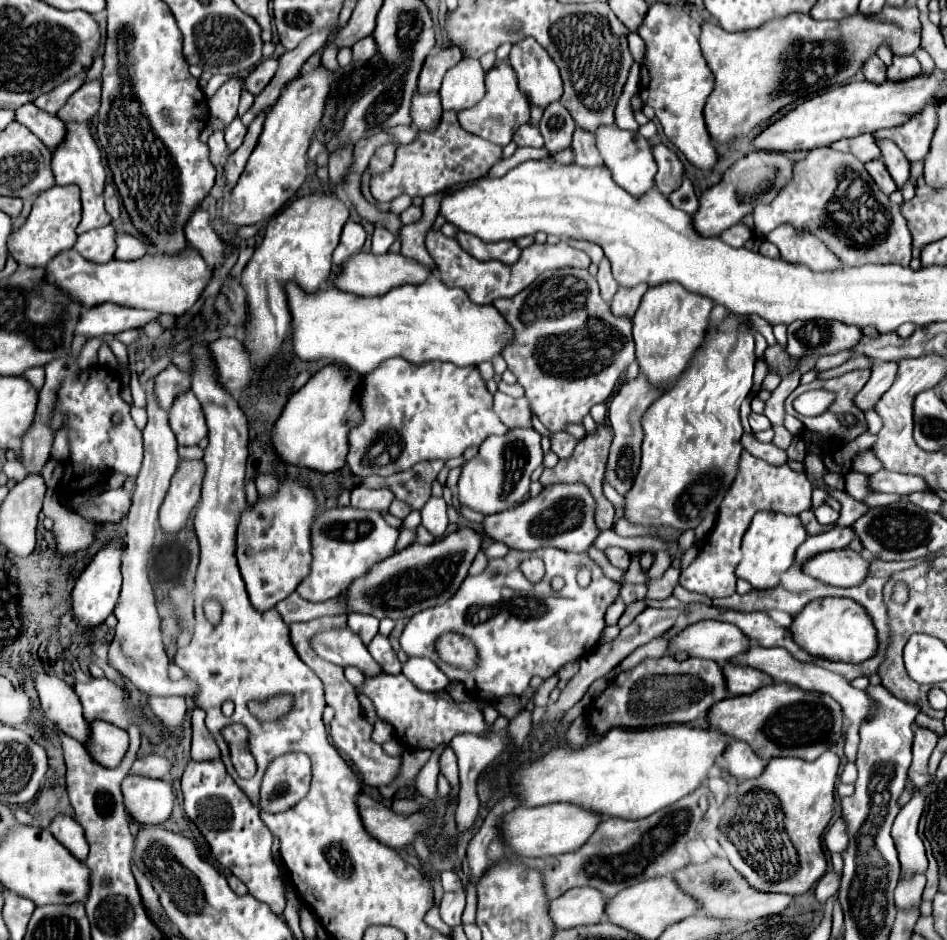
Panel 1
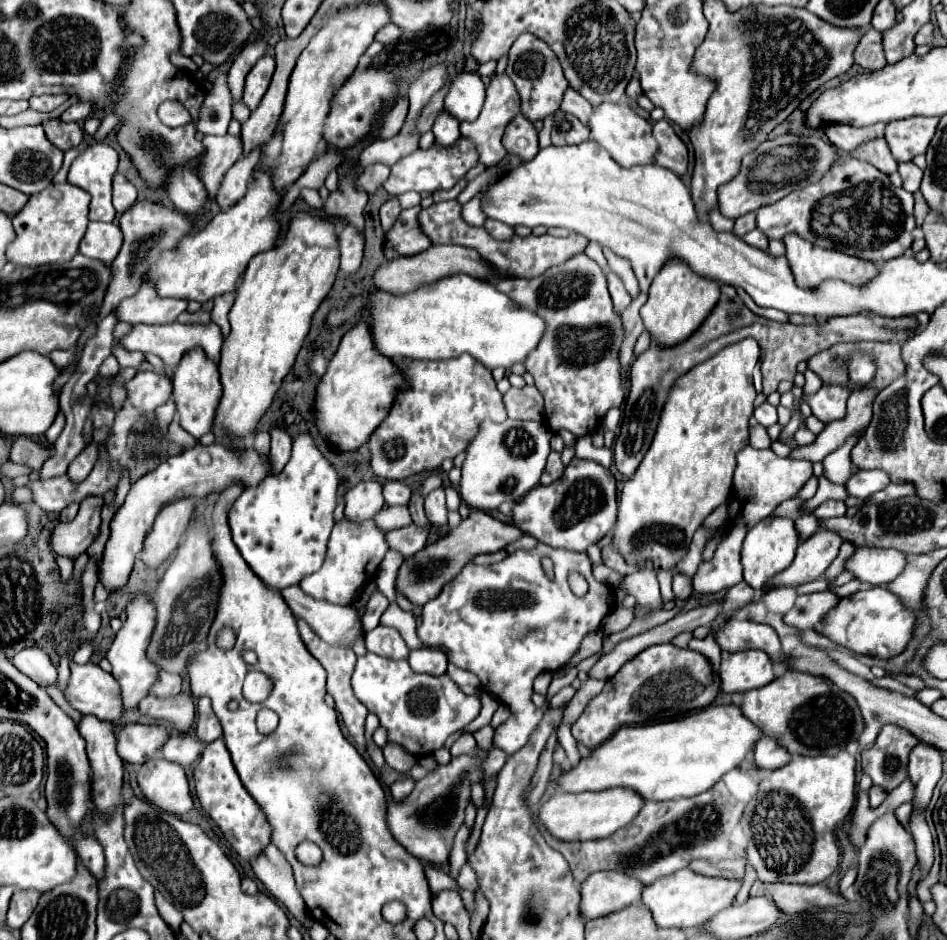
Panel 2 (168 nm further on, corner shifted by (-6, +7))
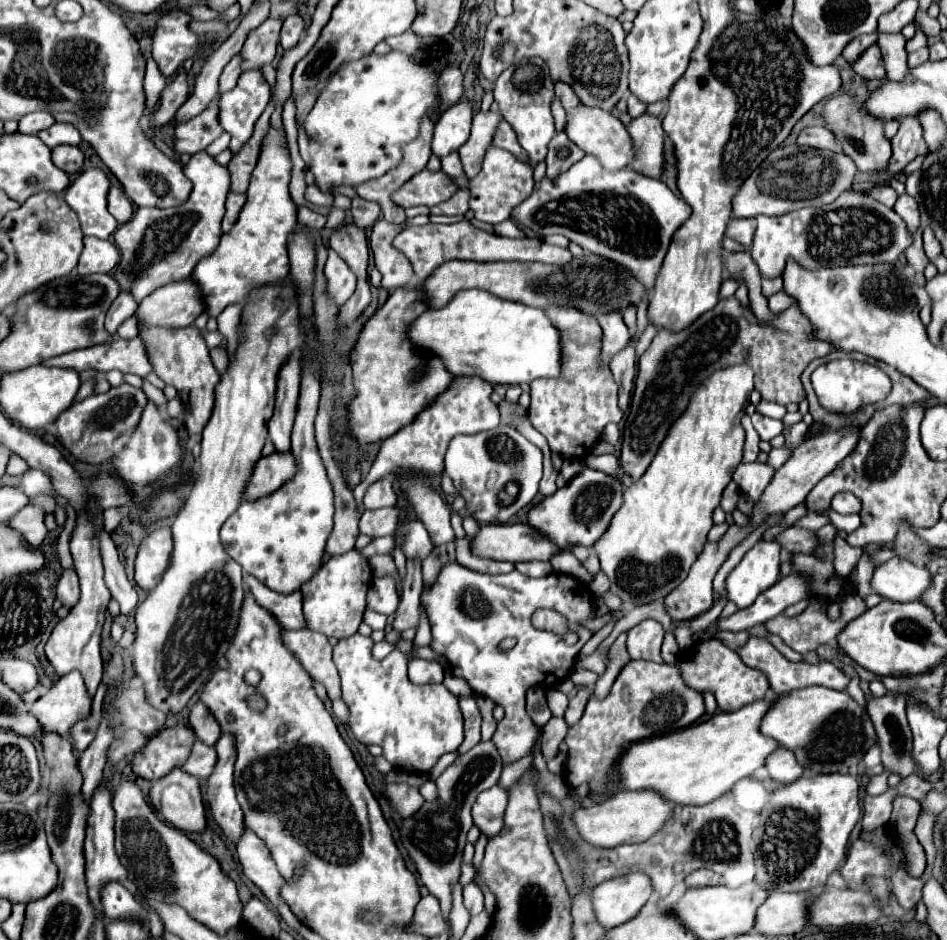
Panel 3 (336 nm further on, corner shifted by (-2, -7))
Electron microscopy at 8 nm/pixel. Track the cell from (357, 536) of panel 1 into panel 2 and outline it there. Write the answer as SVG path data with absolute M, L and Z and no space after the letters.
M344 517L332 529L332 535L328 541L328 553L322 569L304 577L304 581L300 581L300 587L304 593L316 599L324 599L336 605L350 605L358 589L362 589L366 583L374 579L372 573L376 573L386 551L388 551L388 545L384 541L384 531L380 531L374 525L374 521L364 521L358 525L358 523L350 523Z

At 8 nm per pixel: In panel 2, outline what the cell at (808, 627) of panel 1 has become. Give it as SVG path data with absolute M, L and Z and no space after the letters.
M870 587L844 597L836 605L836 609L828 613L822 633L832 641L836 641L838 645L852 649L856 653L872 655L878 659L890 659L900 655L908 647L914 629L916 629L916 615L910 607L904 605L900 597L896 597L884 587Z

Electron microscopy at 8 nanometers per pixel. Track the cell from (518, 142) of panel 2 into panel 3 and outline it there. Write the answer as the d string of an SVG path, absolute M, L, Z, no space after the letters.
M502 121L502 123L498 125L496 135L494 135L494 145L500 147L500 149L510 151L510 153L512 153L516 159L520 159L520 161L528 161L528 153L520 147L514 129L512 129L506 121Z

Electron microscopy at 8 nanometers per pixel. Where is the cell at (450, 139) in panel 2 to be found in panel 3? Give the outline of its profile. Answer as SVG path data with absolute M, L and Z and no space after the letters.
M452 151L448 157L442 159L442 171L446 175L450 175L456 181L458 187L466 187L468 185L468 179L466 179L466 175L462 171L462 163L460 163L460 157L458 157L456 151Z

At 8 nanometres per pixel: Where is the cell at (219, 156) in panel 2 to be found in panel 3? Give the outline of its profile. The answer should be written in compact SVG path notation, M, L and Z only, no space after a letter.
M200 151L192 155L188 165L184 165L184 173L194 185L194 191L184 205L176 209L138 207L134 217L114 233L114 243L122 253L114 279L120 285L120 291L128 291L136 303L170 281L188 279L198 259L210 255L218 247L222 235L220 221L230 191L228 169L216 163L206 151Z

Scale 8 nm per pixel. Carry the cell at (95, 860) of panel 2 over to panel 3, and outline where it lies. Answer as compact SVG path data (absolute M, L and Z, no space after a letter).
M106 883L100 895L100 903L106 919L118 919L118 917L146 919L144 909L134 901L128 889L120 883Z

